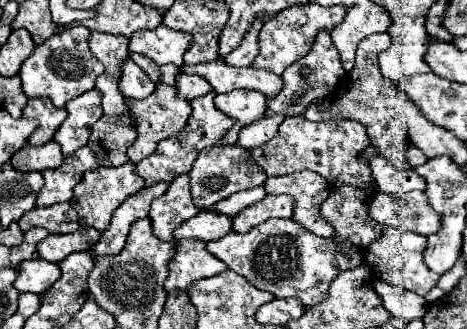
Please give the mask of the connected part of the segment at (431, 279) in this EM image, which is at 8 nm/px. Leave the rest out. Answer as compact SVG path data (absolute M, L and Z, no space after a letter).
M384 228L382 236L370 244L370 248L364 250L364 262L374 270L378 278L384 282L406 288L418 294L428 294L436 284L438 284L438 274L430 272L422 260L422 252L426 248L426 238L414 232L404 232L398 228Z

